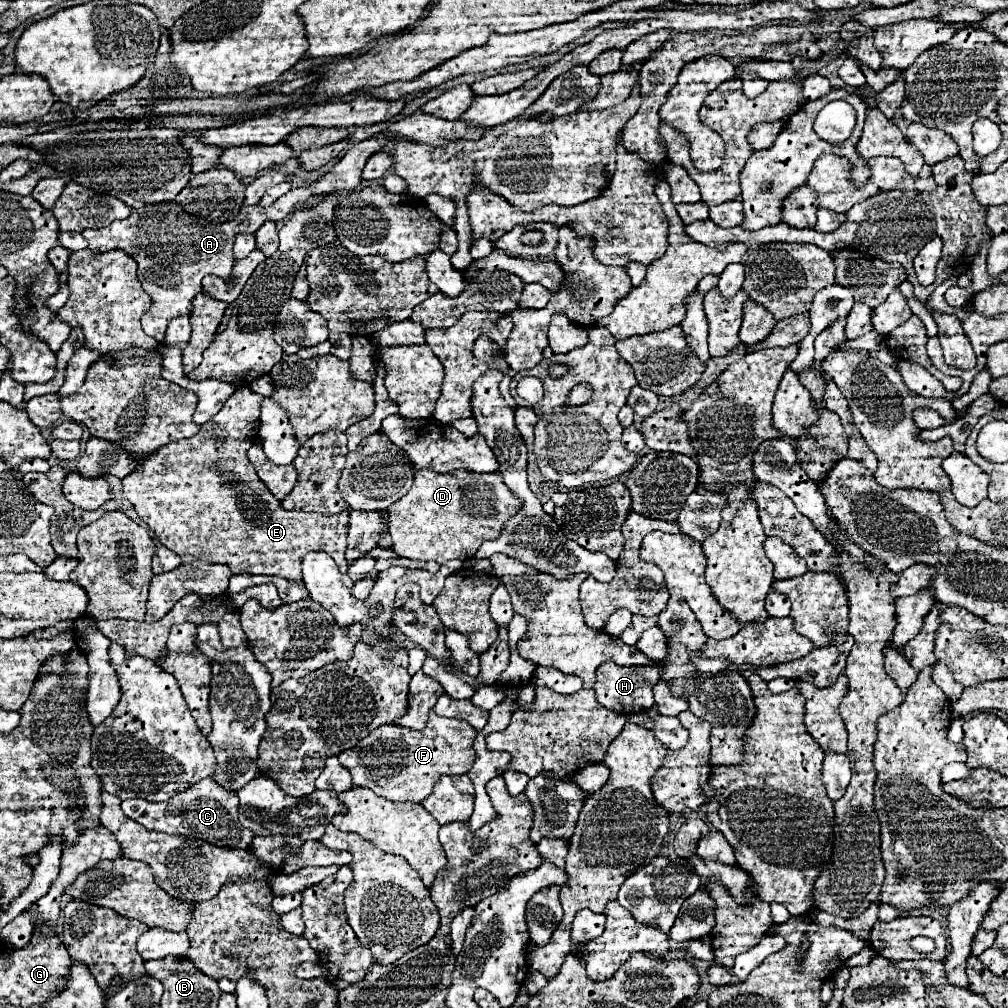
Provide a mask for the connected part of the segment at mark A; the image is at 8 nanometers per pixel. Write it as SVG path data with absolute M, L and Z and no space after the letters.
M382 132L376 134L364 142L354 144L344 158L318 182L306 186L306 188L296 188L290 190L288 194L280 196L274 204L270 206L244 206L240 208L238 216L228 220L228 222L210 222L210 220L200 220L198 216L192 216L180 208L178 202L162 202L156 206L142 206L138 210L132 210L132 214L124 220L116 220L106 228L98 230L84 230L82 236L88 240L88 248L92 252L108 252L108 250L124 250L138 262L138 280L144 286L144 290L152 298L152 308L144 312L142 316L142 328L148 336L156 338L158 342L164 342L164 332L166 326L172 318L190 314L192 312L192 300L194 296L202 290L202 278L208 274L222 276L224 280L230 280L232 268L234 268L234 254L232 254L232 244L234 236L240 232L256 232L266 220L278 222L290 218L294 208L302 208L314 204L330 194L330 192L350 192L362 182L362 168L366 160L382 150L390 140L394 140L392 132Z

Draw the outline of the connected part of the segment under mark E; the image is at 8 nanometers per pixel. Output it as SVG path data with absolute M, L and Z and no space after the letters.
M240 388L236 394L230 396L222 410L200 428L196 436L176 440L164 448L158 448L132 474L128 474L122 480L124 496L132 502L140 520L156 534L158 542L176 552L182 558L182 564L188 564L192 560L204 560L210 564L226 564L234 574L250 572L280 576L288 580L302 580L300 560L304 558L304 554L326 552L334 558L342 574L348 572L344 560L348 510L340 514L284 510L248 462L246 450L258 438L260 402L262 398L250 388Z

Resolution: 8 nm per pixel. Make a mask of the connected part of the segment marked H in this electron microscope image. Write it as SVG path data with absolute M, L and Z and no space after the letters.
M604 662L598 672L598 682L594 684L594 692L596 692L596 700L614 712L620 714L632 714L632 712L640 712L640 710L648 710L654 704L652 698L652 688L660 682L660 670L656 666L616 666L612 662Z

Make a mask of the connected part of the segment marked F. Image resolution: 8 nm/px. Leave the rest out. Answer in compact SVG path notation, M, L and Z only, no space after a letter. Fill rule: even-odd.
M430 712L428 718L430 720L424 730L408 730L402 726L392 726L392 724L378 726L360 744L356 744L356 748L350 748L348 752L338 754L340 764L352 774L354 786L372 788L378 796L392 800L392 802L422 802L424 798L430 796L432 786L436 784L436 780L440 780L440 776L466 774L470 766L474 764L474 748L472 748L474 734L476 734L474 728L468 726L468 722L464 720L440 718L434 712Z

